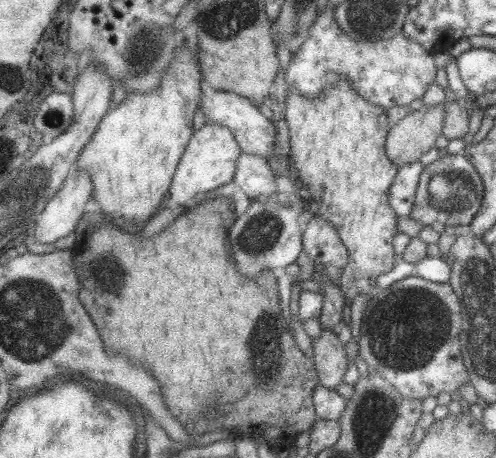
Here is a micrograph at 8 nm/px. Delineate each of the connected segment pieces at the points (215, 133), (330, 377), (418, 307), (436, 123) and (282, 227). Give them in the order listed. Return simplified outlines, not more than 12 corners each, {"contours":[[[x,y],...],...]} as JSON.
{"contours":[[[224,126],[194,130],[168,188],[186,205],[232,180],[241,150]],[[322,327],[311,348],[319,384],[335,390],[347,366],[344,346]],[[413,274],[376,289],[358,355],[421,401],[468,382],[459,300]],[[444,102],[390,126],[386,157],[418,161],[441,135]],[[254,201],[228,230],[236,271],[284,269],[302,249],[297,209]]]}

